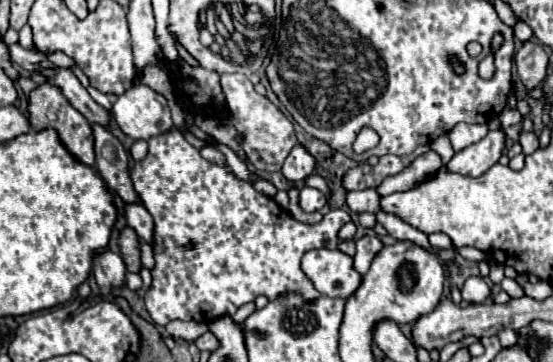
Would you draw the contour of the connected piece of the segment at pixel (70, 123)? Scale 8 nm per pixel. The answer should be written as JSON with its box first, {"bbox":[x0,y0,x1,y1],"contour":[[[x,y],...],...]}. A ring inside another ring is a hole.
{"bbox":[28,82,94,166],"contour":[[[44,82],[40,84],[38,88],[34,88],[30,92],[30,98],[28,98],[28,122],[30,122],[30,128],[40,132],[44,128],[54,128],[58,134],[60,134],[60,140],[62,144],[84,164],[88,166],[94,166],[94,136],[92,136],[92,126],[90,122],[78,112],[72,108],[72,104],[66,100],[66,96],[60,92],[58,86],[50,84],[50,82]]]}

